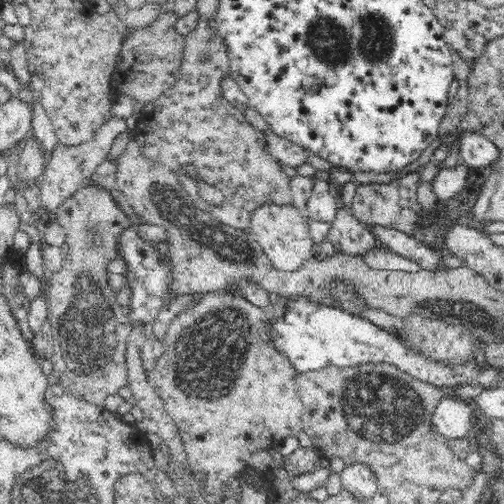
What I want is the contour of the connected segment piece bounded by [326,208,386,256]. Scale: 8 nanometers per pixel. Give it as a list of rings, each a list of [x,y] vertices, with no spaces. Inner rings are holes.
[[[339,208],[326,240],[330,240],[345,255],[362,256],[366,251],[386,248],[355,216]]]

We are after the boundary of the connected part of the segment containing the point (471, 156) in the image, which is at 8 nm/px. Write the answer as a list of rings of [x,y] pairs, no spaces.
[[[460,134],[457,138],[458,156],[461,162],[476,168],[492,166],[500,157],[494,143],[480,134]]]

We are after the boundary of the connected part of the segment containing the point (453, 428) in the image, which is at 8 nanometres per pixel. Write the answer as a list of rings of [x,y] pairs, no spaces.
[[[445,396],[436,406],[432,417],[436,432],[448,439],[466,438],[475,426],[475,415],[469,402]]]

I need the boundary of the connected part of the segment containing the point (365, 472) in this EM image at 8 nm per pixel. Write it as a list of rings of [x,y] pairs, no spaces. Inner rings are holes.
[[[366,462],[354,463],[341,472],[344,489],[354,495],[358,501],[366,502],[378,492],[376,475],[370,471]]]

